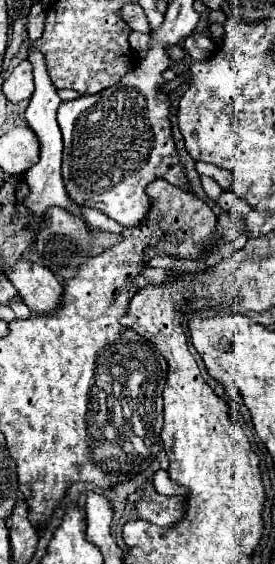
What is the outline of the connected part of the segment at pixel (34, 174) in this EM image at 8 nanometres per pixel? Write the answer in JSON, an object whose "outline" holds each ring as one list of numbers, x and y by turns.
{"outline":[[28,48,28,60,32,64,32,70,34,70,34,82,36,82,36,90,30,98,30,104,26,108,26,122,28,126,34,130,34,134,38,136,38,142,40,142,40,160,38,164,34,164,28,172,26,172,26,180,28,180,28,186,30,186,30,194,28,194,28,208,32,212,36,212,38,216,42,216,46,212,46,208,50,206,62,206,62,208,72,208,72,212,76,216,80,216,80,208,74,200,68,198,66,194,66,188,64,188,64,180,62,180,62,132,56,124,56,112,58,112,58,106,62,104,62,100,58,98,56,94,56,88,48,76,48,70,46,70,46,62,44,62,44,54,40,54,38,48]]}

